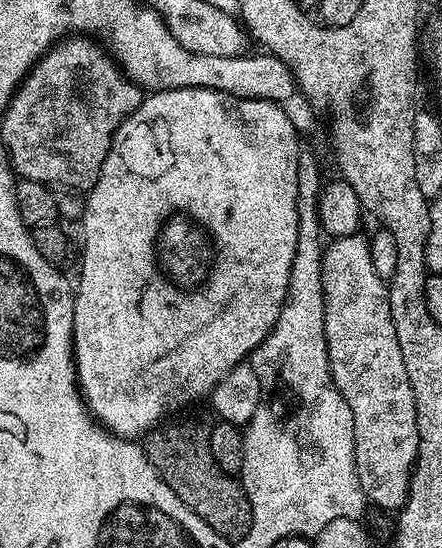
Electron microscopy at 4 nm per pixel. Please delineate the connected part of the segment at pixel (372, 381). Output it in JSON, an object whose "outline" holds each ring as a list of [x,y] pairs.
{"outline":[[[363,235],[337,236],[324,249],[322,262],[322,286],[324,287],[324,337],[328,343],[328,365],[334,386],[342,394],[346,406],[350,406],[350,414],[354,418],[354,454],[356,455],[356,473],[365,497],[372,500],[380,508],[399,510],[408,501],[408,487],[412,485],[412,470],[416,467],[416,455],[420,449],[418,436],[418,422],[416,421],[416,407],[414,406],[414,390],[410,390],[410,378],[406,378],[406,362],[402,358],[402,346],[398,346],[398,334],[394,330],[394,318],[390,314],[388,301],[388,285],[386,280],[379,276],[372,265],[369,241]]]}

